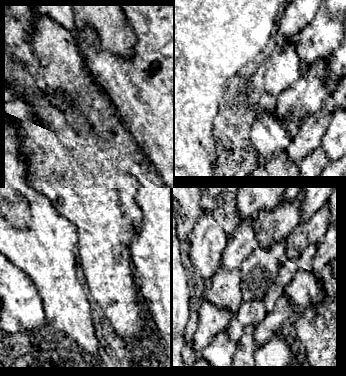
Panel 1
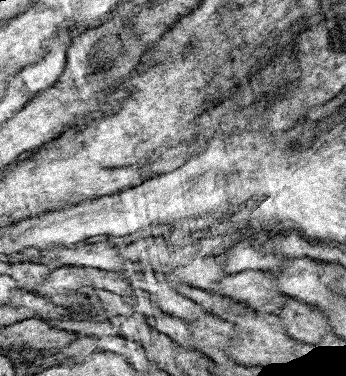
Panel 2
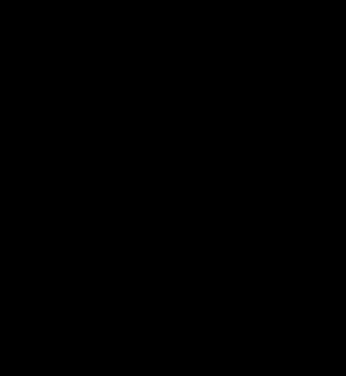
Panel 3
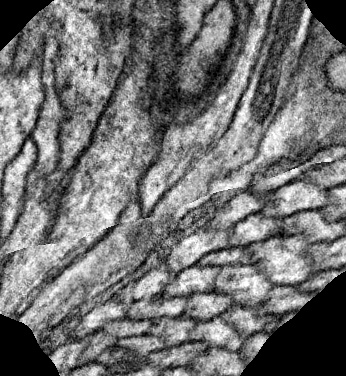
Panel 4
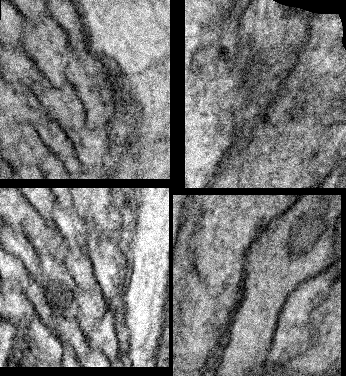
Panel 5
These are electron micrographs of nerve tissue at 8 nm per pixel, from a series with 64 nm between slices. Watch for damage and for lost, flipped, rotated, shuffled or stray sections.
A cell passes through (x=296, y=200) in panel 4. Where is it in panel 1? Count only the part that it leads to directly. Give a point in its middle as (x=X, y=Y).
(x=313, y=43)

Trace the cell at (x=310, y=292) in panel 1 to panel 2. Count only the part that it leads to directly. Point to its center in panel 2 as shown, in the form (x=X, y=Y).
(x=82, y=348)

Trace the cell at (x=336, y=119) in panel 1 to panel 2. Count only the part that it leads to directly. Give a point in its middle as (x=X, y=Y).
(x=207, y=331)

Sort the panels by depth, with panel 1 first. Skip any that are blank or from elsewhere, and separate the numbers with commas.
1, 5, 2, 4

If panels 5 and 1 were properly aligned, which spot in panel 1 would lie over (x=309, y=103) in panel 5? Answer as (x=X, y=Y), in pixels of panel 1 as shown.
(x=69, y=117)

